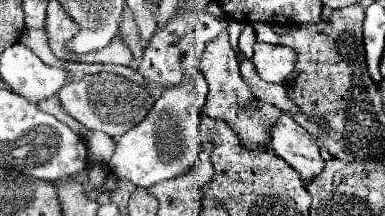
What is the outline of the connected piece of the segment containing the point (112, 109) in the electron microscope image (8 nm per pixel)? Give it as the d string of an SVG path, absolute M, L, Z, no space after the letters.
M99 72L79 82L67 82L59 90L61 108L71 114L77 122L81 122L87 130L101 130L109 136L121 136L135 124L139 124L149 108L153 106L153 96L139 84L111 72Z

